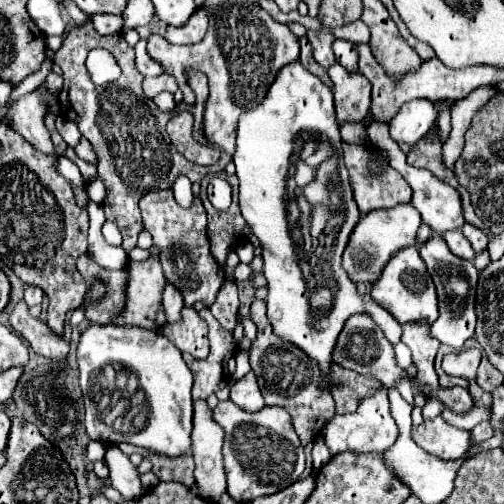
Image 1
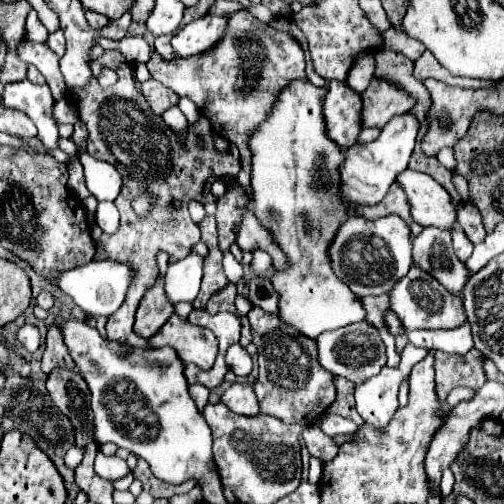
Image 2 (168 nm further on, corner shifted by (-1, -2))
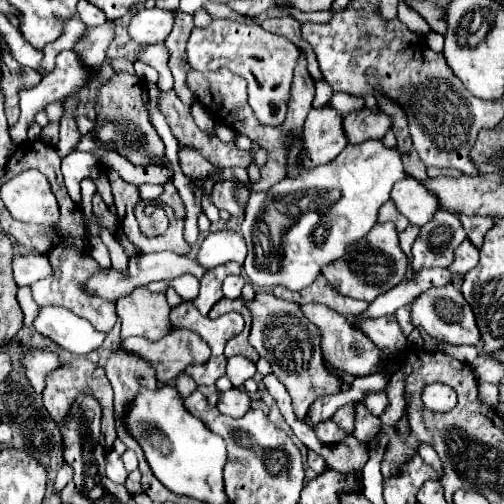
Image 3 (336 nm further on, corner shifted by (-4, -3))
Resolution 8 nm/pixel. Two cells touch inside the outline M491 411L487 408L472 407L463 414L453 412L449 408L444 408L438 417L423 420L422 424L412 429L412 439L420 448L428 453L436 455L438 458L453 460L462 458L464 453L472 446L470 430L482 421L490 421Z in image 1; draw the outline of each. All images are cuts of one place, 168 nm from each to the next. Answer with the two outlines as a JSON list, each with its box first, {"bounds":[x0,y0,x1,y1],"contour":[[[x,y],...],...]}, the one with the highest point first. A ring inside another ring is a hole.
[{"bounds":[440,406,491,431],"contour":[[[474,406],[463,414],[458,414],[458,412],[453,412],[453,410],[449,410],[449,408],[444,408],[440,416],[445,422],[455,426],[455,428],[459,428],[464,431],[470,431],[472,428],[474,428],[474,426],[480,424],[480,422],[485,420],[490,421],[491,411],[487,408]]]},{"bounds":[412,415,472,460],"contour":[[[440,415],[423,421],[412,429],[412,439],[426,452],[438,458],[453,460],[462,458],[472,446],[470,431],[455,428],[445,422]]]}]

